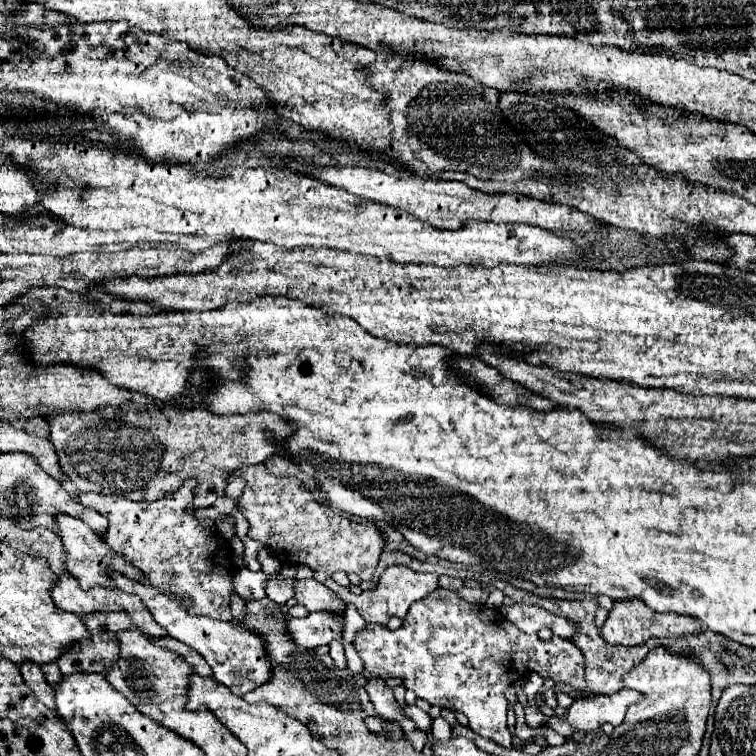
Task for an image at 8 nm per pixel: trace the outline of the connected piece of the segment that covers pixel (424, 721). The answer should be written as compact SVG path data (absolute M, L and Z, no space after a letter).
M406 706L406 716L410 716L414 722L416 722L416 726L420 728L420 730L430 730L430 726L432 726L432 720L430 720L430 716L426 714L426 712L422 712L418 706Z

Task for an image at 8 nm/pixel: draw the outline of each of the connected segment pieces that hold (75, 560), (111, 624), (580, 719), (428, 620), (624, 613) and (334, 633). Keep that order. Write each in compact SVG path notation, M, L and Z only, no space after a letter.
M56 514L56 534L62 540L64 546L64 568L70 576L74 576L80 584L80 588L94 588L94 586L106 586L106 588L114 588L114 580L108 576L108 570L120 570L122 574L126 574L128 578L136 578L142 584L148 584L148 580L144 578L144 574L128 564L122 556L116 556L116 552L112 552L112 548L108 548L108 544L104 544L104 536L96 536L96 532L92 532L84 522L68 516L68 514Z
M92 612L92 616L84 616L84 624L86 624L88 632L92 632L92 636L88 640L80 640L80 644L68 648L68 652L64 652L64 656L60 656L58 666L60 666L62 674L72 674L72 672L100 672L102 674L118 658L120 648L118 648L118 640L116 640L116 632L132 628L132 620L128 620L128 616L124 616L124 612Z
M622 688L612 696L576 698L562 718L550 716L546 718L544 724L540 724L540 728L552 728L564 738L570 738L578 730L584 732L598 730L604 722L610 722L612 726L620 726L628 706L640 700L644 700L644 694L632 692L628 688Z
M436 588L436 590L430 592L424 600L418 600L416 604L412 604L412 608L408 610L408 614L406 614L406 618L404 618L404 622L402 622L402 626L400 626L398 630L386 630L384 626L368 624L366 630L356 636L354 646L356 646L362 662L364 662L364 668L366 668L368 672L372 672L374 676L378 676L378 678L400 678L406 688L410 688L410 690L416 692L418 698L428 700L430 704L436 704L436 706L440 706L440 708L464 712L468 718L468 722L470 722L468 726L470 726L476 734L480 734L482 738L494 740L496 744L500 744L500 746L504 746L504 748L520 748L520 750L526 750L524 746L514 746L514 744L512 744L512 736L510 736L510 732L508 732L508 724L506 724L506 708L508 708L508 704L506 704L506 698L504 698L506 688L508 688L514 680L518 680L520 676L524 676L524 674L528 674L528 672L538 672L540 676L552 676L554 682L566 682L566 684L568 684L570 688L574 688L574 690L586 688L586 682L584 682L584 656L582 656L582 652L580 652L570 640L566 640L566 638L552 636L548 642L542 642L536 634L524 634L524 632L518 630L512 622L506 622L506 618L500 618L498 614L500 614L498 610L492 610L492 608L486 608L486 606L478 606L478 604L470 604L470 602L462 600L462 598L460 598L456 592L452 592L452 590Z
M614 600L614 606L608 612L608 618L606 618L606 622L604 622L600 632L602 632L604 640L610 642L610 644L634 646L634 644L646 642L648 638L660 638L660 636L672 638L672 636L680 636L680 634L688 634L688 632L698 634L700 632L700 624L698 624L696 618L680 616L680 614L674 614L674 612L658 616L642 600Z
M312 612L300 620L288 618L288 632L292 640L306 650L314 650L316 646L342 638L342 630L344 612L340 612L340 616L332 616L332 612Z

